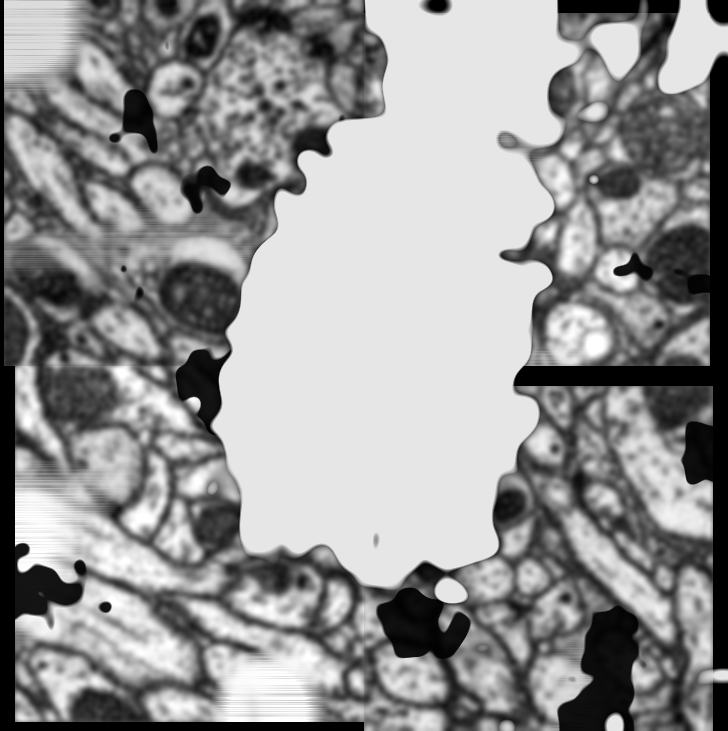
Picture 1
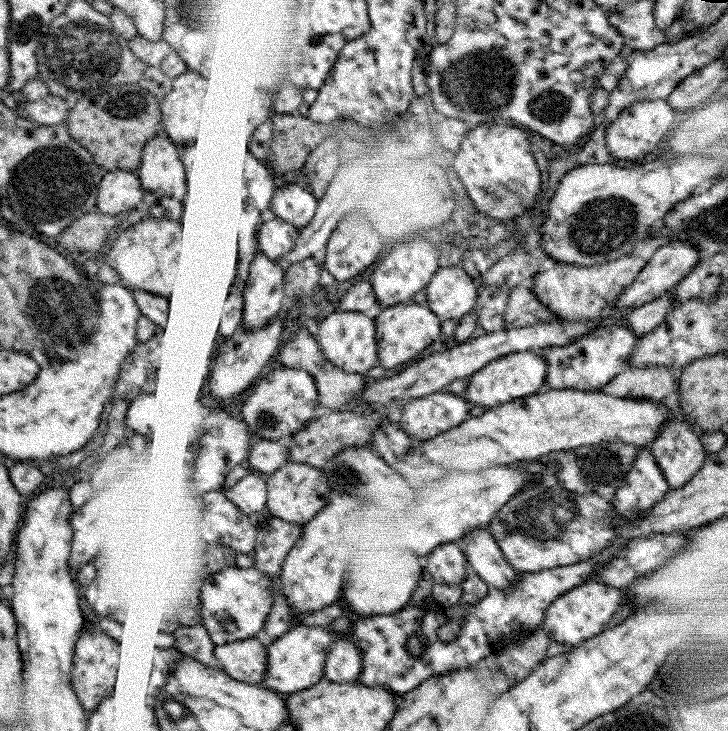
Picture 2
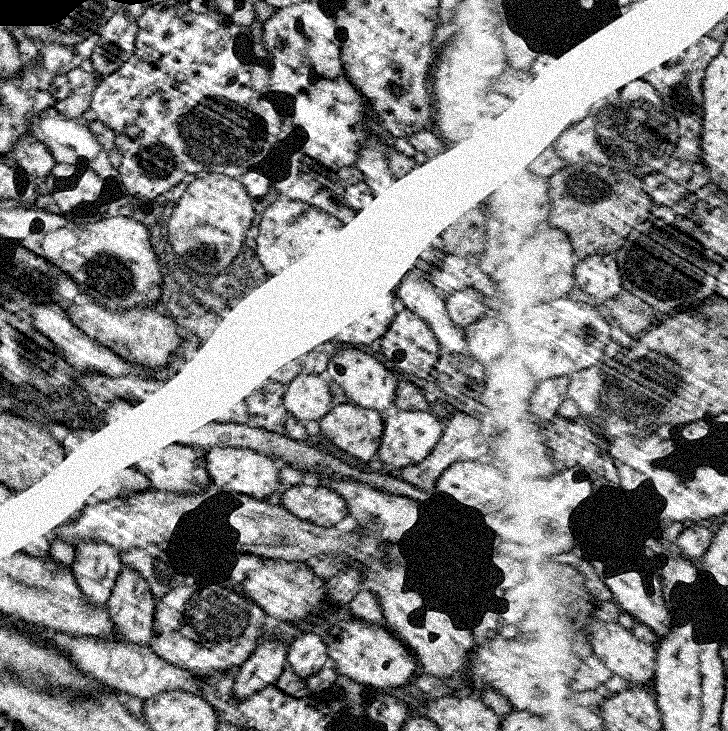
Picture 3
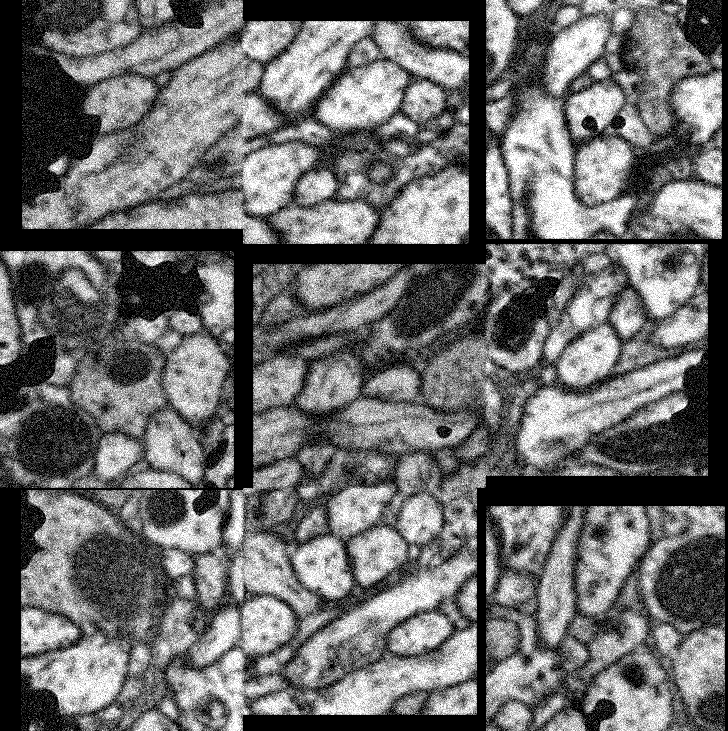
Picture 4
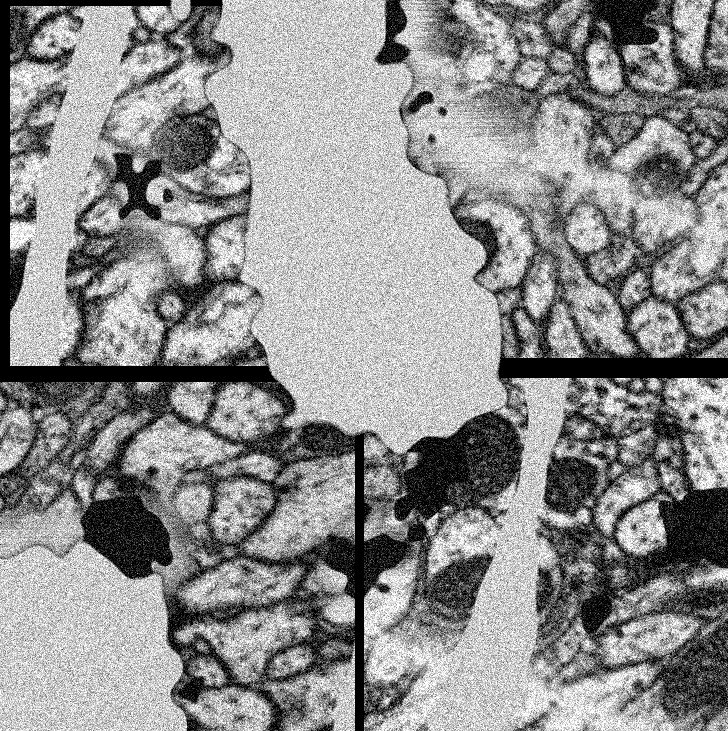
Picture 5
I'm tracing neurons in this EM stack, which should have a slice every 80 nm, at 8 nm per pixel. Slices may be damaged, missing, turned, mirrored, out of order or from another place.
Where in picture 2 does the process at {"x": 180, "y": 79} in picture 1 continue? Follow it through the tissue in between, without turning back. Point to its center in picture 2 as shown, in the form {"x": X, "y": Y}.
{"x": 634, "y": 19}

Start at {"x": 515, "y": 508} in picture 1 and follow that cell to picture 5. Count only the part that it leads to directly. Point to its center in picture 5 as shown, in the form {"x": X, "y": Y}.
{"x": 244, "y": 413}

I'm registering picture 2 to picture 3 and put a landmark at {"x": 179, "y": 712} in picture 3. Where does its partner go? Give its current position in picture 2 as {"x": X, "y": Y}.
{"x": 590, "y": 608}

